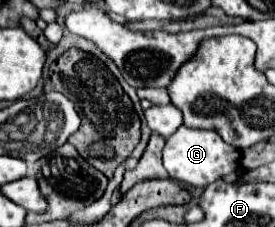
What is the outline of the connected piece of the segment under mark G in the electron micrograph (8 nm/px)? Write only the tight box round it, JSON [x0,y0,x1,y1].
[164,126,240,188]

